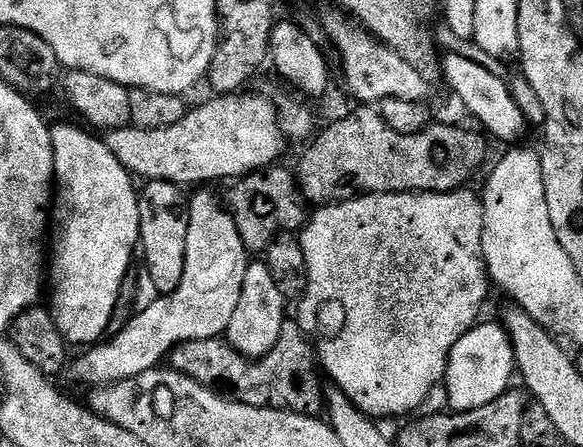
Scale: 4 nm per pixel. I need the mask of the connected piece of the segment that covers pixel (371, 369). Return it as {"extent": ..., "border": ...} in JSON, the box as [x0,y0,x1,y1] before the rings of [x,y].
{"extent":[298,188,490,420],"border":[[[472,188],[453,190],[451,194],[361,194],[359,198],[352,198],[349,202],[338,202],[335,206],[321,206],[315,213],[313,218],[311,215],[307,219],[299,235],[308,269],[308,287],[304,297],[298,302],[300,329],[312,343],[323,373],[327,377],[328,374],[332,377],[331,385],[346,392],[346,396],[350,396],[350,400],[363,414],[367,414],[373,420],[392,418],[395,414],[408,414],[411,410],[418,409],[431,396],[435,386],[439,387],[443,383],[454,344],[458,344],[458,340],[462,340],[465,332],[477,325],[481,317],[480,309],[488,298],[490,279],[488,269],[484,266],[482,252],[484,203],[481,195],[477,191],[475,194]]]}

